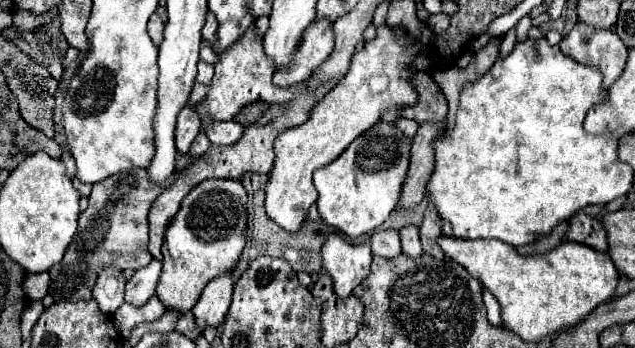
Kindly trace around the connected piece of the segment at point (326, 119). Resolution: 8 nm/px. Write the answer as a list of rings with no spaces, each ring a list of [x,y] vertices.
[[[389,26],[377,28],[375,40],[367,42],[363,52],[353,54],[345,78],[311,110],[309,120],[277,136],[275,166],[265,188],[265,212],[277,226],[291,234],[299,232],[309,208],[317,202],[313,172],[329,166],[359,134],[369,130],[383,112],[395,106],[411,106],[417,100],[417,92],[409,84],[413,72],[407,70],[415,60],[411,44],[413,40],[409,36],[395,40]]]

